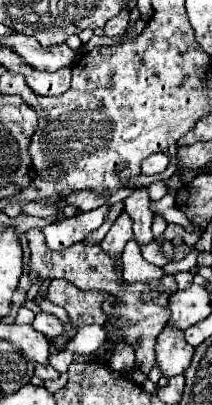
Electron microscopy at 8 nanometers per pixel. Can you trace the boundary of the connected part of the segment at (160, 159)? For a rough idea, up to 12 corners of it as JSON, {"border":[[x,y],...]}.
{"border":[[166,153],[142,161],[142,175],[156,175],[168,167]]}

